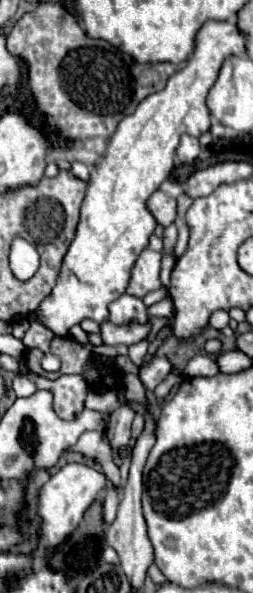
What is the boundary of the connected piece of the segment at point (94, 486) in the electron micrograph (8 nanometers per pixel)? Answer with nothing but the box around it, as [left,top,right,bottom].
[38,462,106,548]

